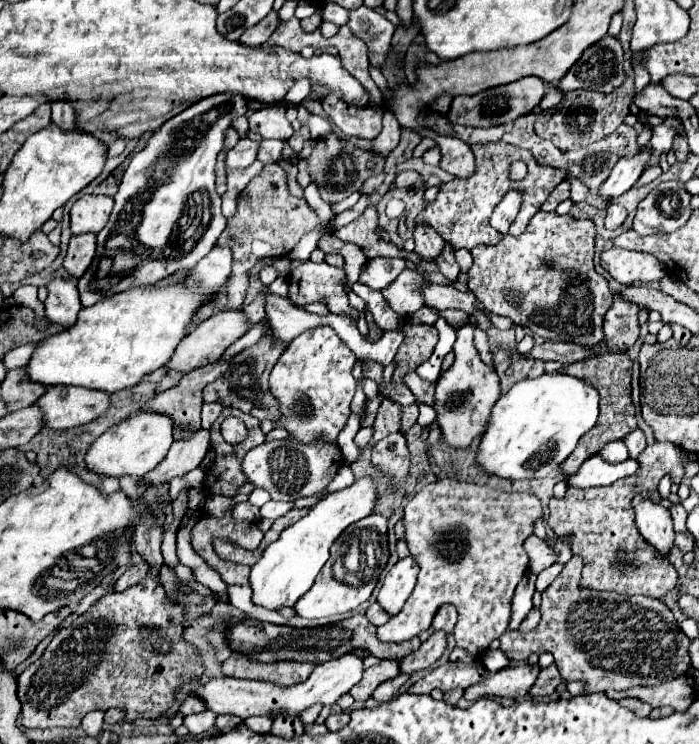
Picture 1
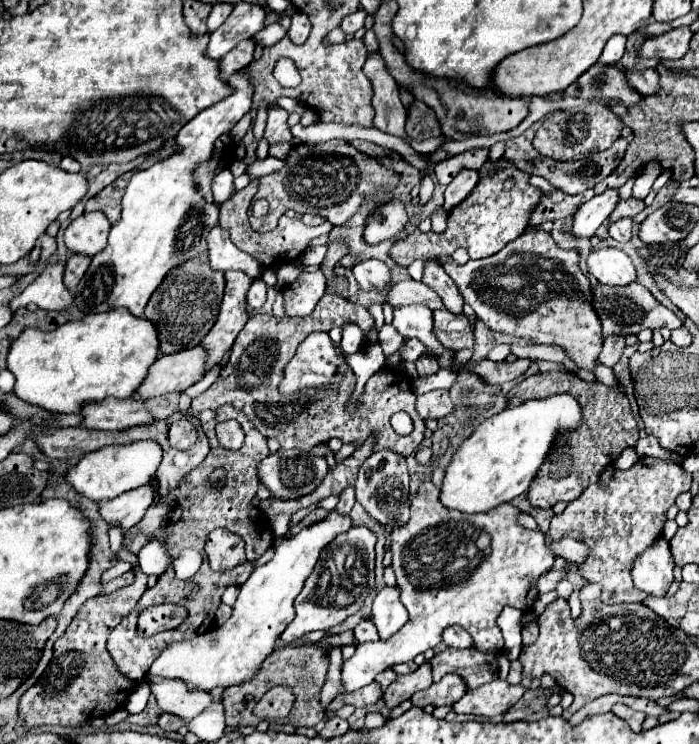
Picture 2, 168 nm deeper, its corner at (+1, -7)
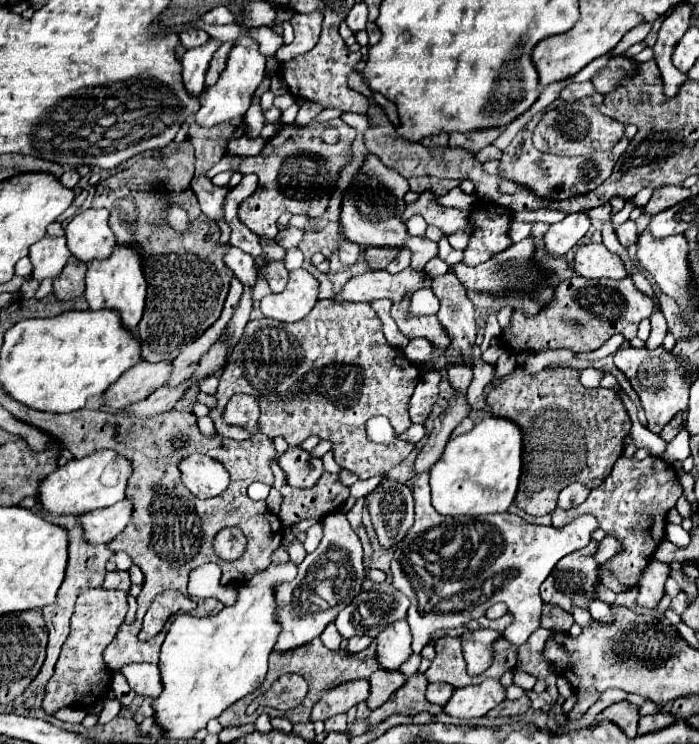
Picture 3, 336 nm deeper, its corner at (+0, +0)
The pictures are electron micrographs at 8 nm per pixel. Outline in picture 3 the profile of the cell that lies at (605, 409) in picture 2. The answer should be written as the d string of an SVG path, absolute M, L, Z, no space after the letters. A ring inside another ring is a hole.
M518 364L502 378L486 398L496 418L512 420L522 430L522 478L514 504L530 516L546 516L556 508L558 494L572 482L586 484L588 488L600 486L610 474L614 462L622 456L624 436L630 432L630 418L620 398L608 388L588 390L580 386L580 372L574 368L546 368L538 374L524 374Z

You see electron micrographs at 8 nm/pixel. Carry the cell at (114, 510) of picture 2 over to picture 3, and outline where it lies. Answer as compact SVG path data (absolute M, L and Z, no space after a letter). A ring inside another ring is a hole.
M128 498L116 502L114 506L82 514L78 518L78 524L82 526L86 544L94 546L94 544L106 544L114 540L120 534L120 530L124 530L124 526L128 524L130 514L132 514L132 506Z

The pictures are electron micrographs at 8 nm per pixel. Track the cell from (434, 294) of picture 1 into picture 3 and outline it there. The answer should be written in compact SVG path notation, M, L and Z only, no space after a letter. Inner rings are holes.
M406 268L398 274L376 270L376 272L364 272L350 278L332 300L334 302L344 302L344 300L346 302L372 302L378 298L390 298L394 302L400 302L404 294L420 290L420 288L430 288L430 286L432 286L432 278L412 268Z

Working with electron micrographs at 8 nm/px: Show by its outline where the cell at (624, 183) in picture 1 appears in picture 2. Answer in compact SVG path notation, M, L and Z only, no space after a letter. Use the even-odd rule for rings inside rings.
M607 189L605 193L595 195L587 203L583 203L575 213L571 233L577 237L593 237L597 227L609 219L619 201L619 189Z

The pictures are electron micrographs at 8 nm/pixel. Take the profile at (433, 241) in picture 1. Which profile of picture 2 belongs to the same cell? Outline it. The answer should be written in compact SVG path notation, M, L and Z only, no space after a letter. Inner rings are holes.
M437 259L425 261L423 283L433 287L435 293L439 293L439 297L443 299L445 307L451 313L463 313L463 297L457 293L457 287L453 285L453 279L449 279L449 275L445 273L445 269L439 265Z

